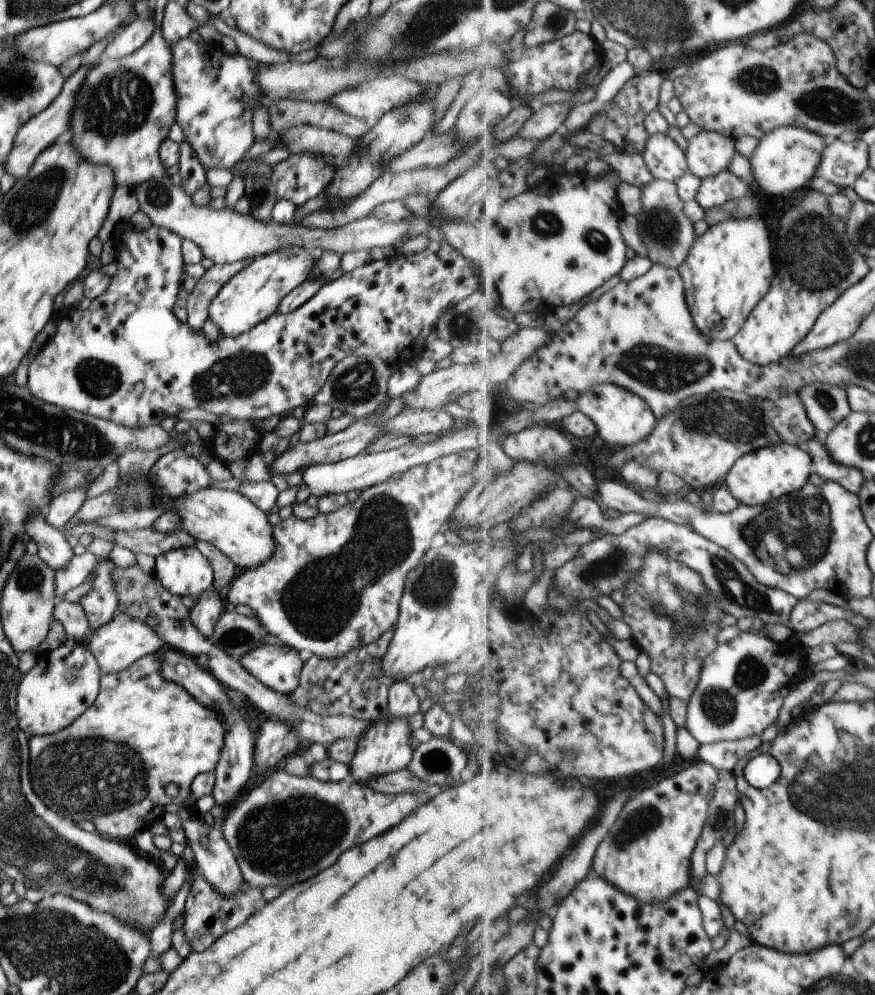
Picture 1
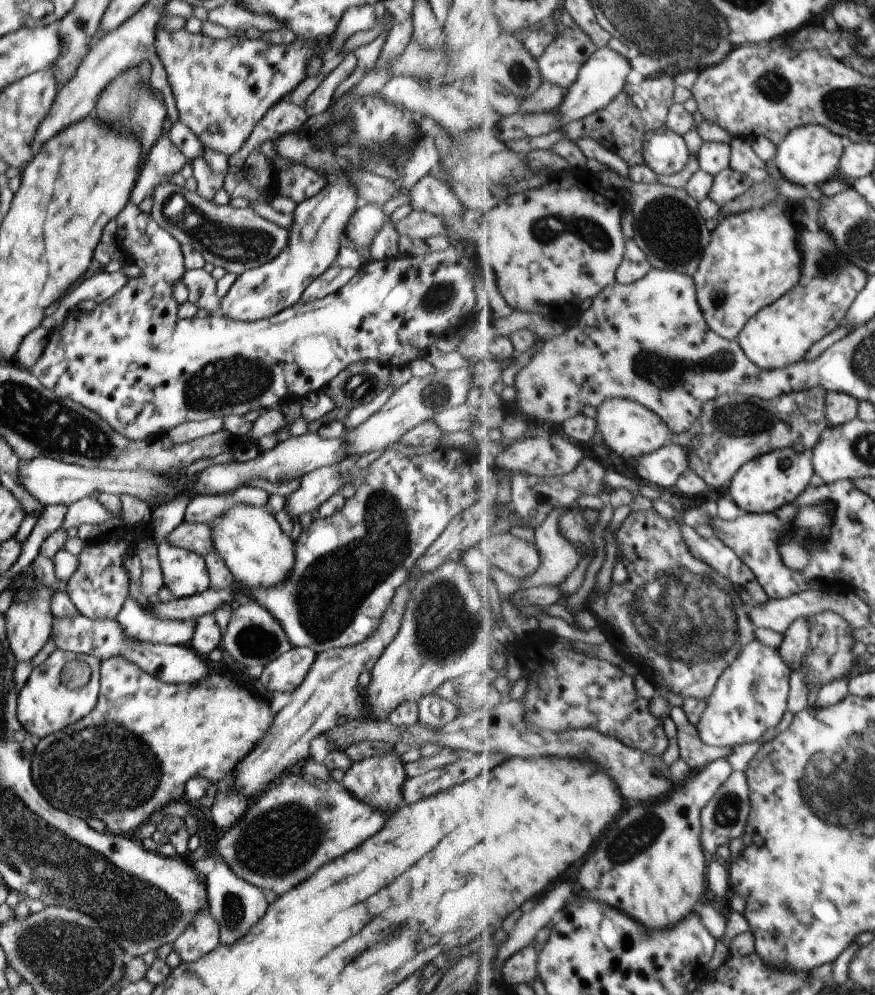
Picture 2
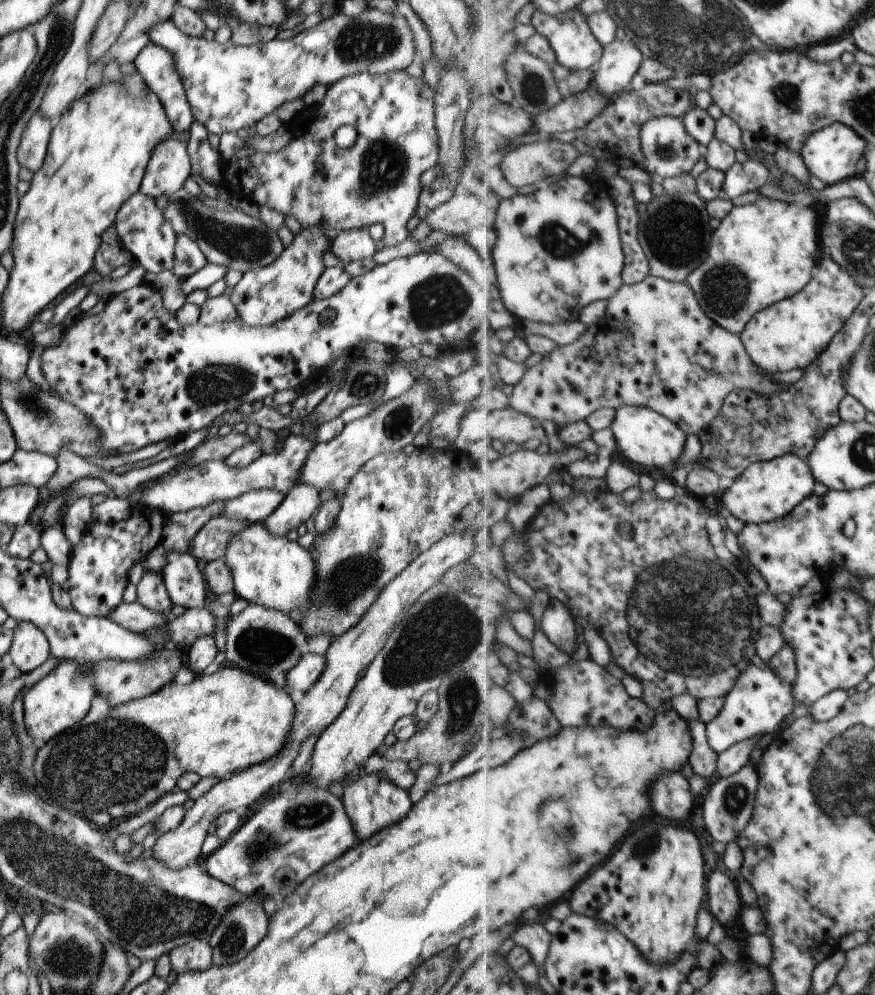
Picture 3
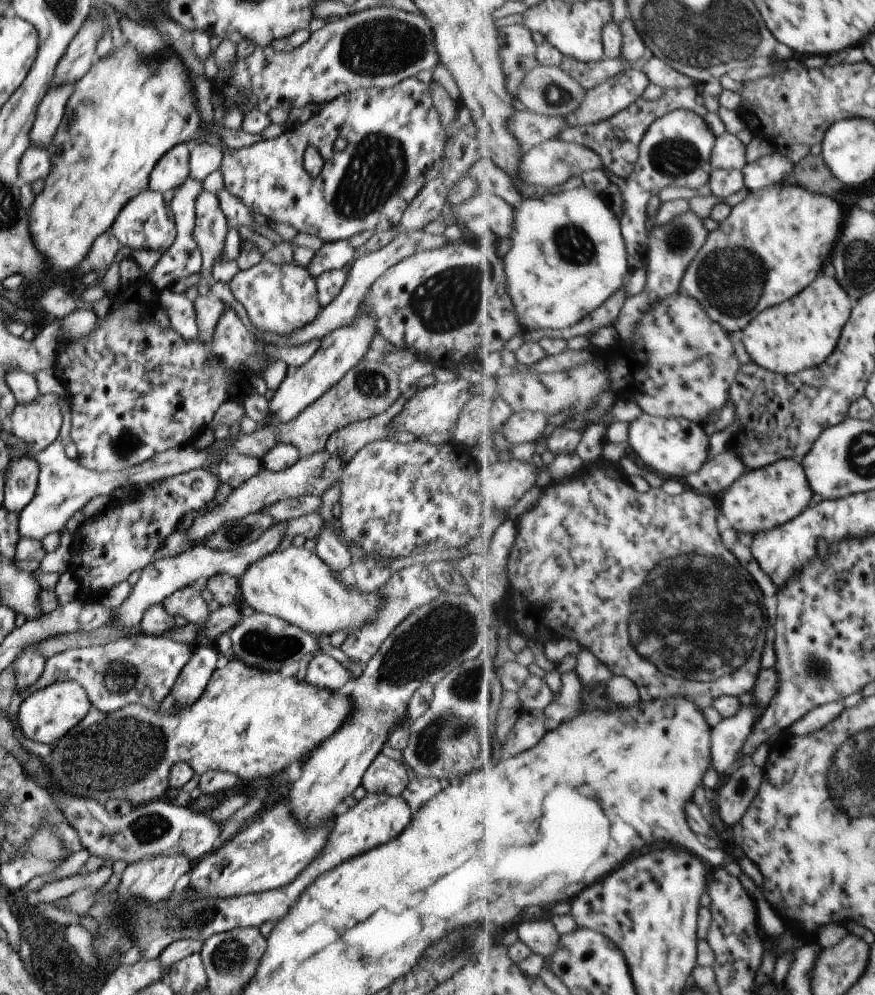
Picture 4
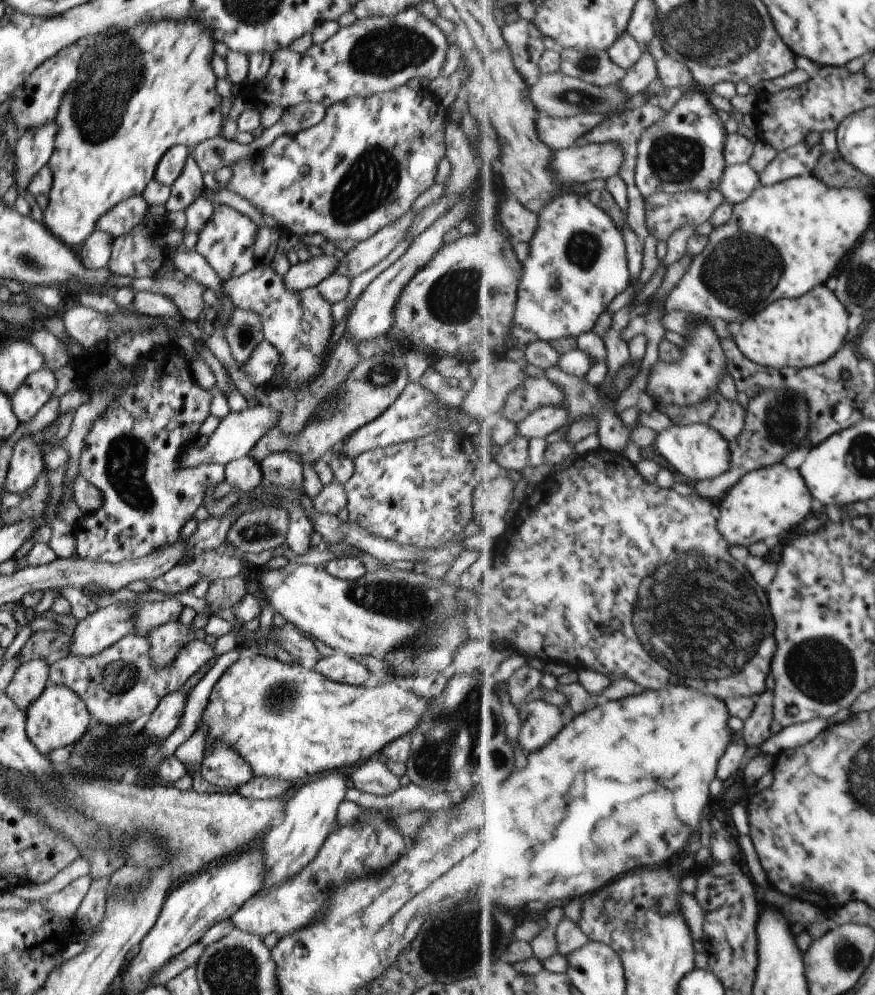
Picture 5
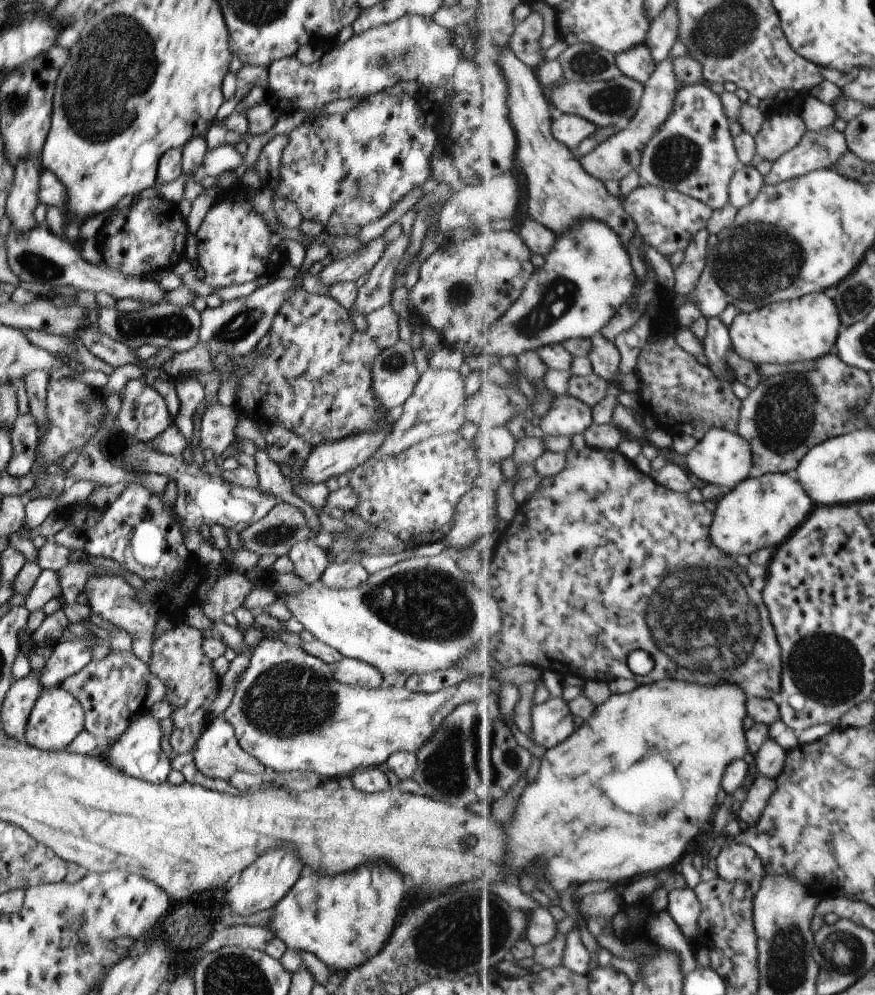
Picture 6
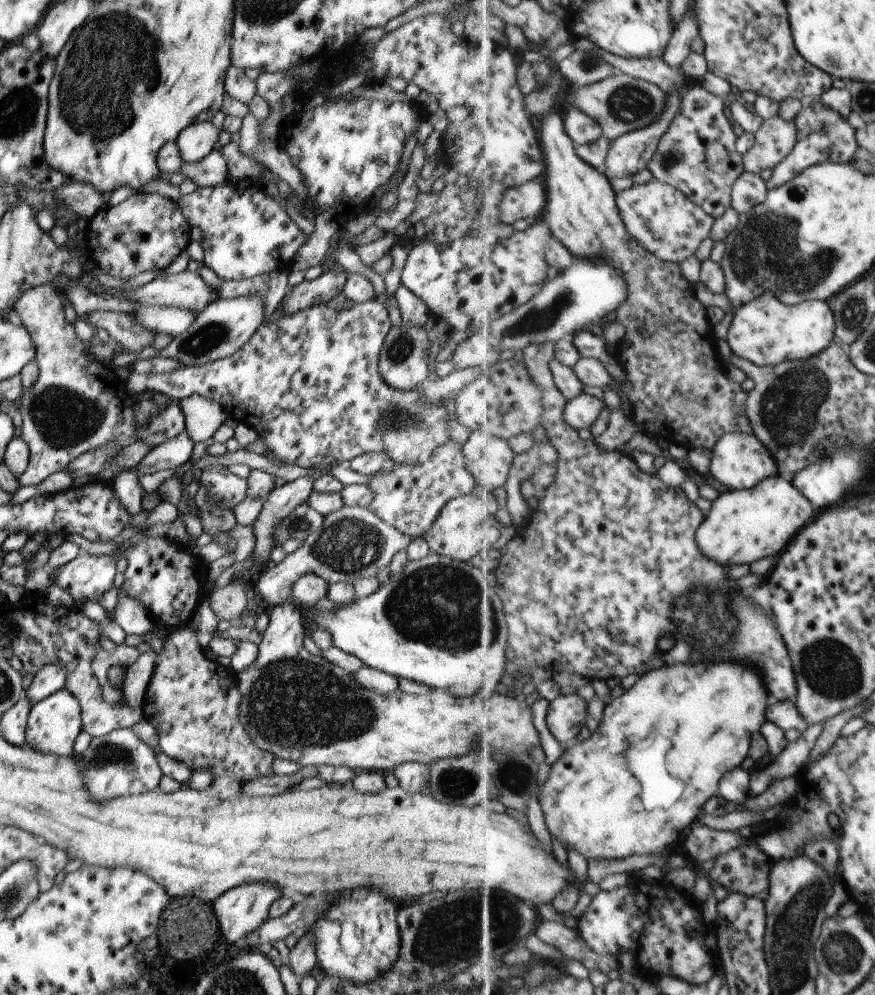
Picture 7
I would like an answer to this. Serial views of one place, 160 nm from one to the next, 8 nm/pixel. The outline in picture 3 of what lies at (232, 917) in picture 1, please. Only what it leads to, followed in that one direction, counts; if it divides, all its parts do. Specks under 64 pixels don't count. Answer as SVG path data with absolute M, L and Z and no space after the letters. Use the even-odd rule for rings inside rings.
M189 940L187 944L175 946L167 956L170 968L176 975L187 970L205 970L212 964L208 940Z

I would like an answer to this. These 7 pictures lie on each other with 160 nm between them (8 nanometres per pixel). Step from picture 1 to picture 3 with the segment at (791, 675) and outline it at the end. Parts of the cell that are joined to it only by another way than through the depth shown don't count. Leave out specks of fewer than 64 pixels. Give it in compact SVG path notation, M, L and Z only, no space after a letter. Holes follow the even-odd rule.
M762 660L759 664L749 664L749 668L739 676L733 691L724 698L725 704L719 716L706 724L710 746L718 754L722 754L749 738L775 732L785 717L795 710L796 697L793 694L793 684L781 680L781 676L773 672L769 662Z

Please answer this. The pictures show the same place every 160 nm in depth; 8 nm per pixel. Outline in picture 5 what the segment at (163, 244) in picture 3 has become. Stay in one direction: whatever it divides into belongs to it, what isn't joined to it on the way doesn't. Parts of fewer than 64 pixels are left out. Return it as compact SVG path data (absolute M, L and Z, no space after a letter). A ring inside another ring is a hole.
M141 196L124 199L97 218L95 230L109 234L112 239L125 236L133 232L137 224L144 222L148 208L149 206Z

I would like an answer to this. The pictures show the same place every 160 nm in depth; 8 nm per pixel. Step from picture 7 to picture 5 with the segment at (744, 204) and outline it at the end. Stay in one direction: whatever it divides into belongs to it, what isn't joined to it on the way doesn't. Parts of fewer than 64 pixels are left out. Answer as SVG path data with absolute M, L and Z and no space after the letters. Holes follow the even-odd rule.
M744 163L725 168L718 190L725 196L727 203L735 205L748 200L760 186L759 173L749 163Z

